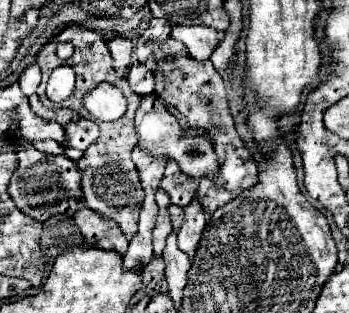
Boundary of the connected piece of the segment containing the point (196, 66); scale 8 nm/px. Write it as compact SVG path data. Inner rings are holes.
M172 37L159 44L158 51L165 56L174 56L177 60L174 60L172 64L163 60L158 62L158 68L154 72L154 84L156 84L154 92L156 92L156 96L162 98L168 106L174 106L188 120L190 128L204 130L208 134L208 138L212 140L214 152L218 156L218 164L220 164L218 178L210 180L208 176L204 176L200 180L200 186L198 186L198 192L196 192L202 208L210 216L216 208L228 204L240 192L244 192L246 188L250 188L258 182L256 162L254 162L252 154L248 152L248 148L242 144L242 138L238 136L238 132L234 128L234 118L228 110L224 80L218 74L218 70L210 64L210 60L204 60L204 62L194 60L184 44Z

